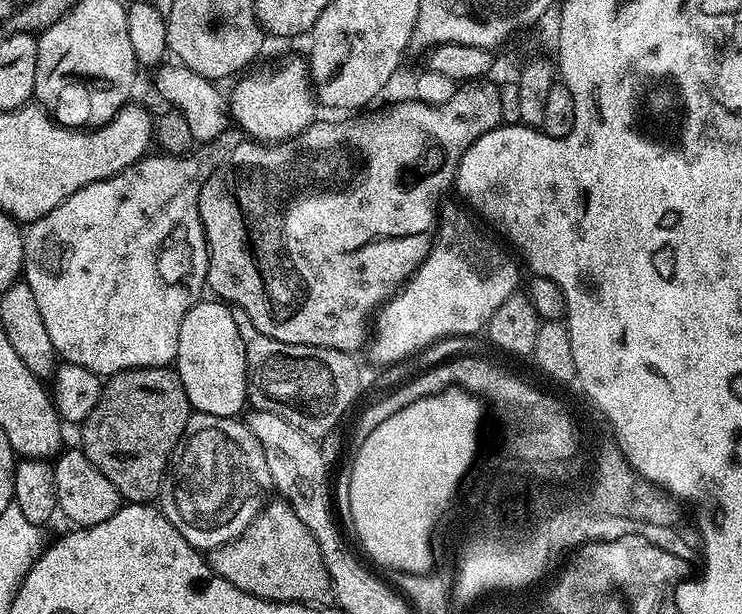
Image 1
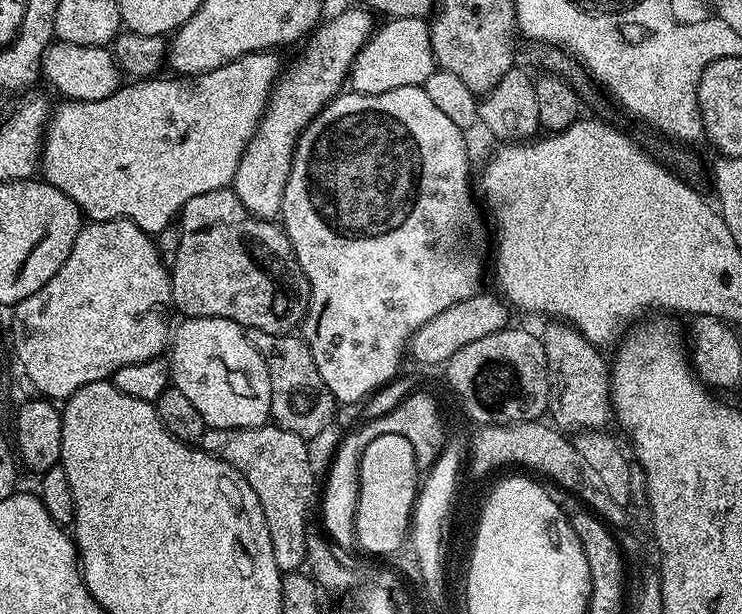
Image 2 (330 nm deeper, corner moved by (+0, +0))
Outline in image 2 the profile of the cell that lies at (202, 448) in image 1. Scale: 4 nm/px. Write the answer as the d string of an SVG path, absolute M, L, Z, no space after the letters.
M269 422L261 428L210 428L205 427L199 447L205 452L214 454L230 466L234 466L250 482L250 490L258 494L258 502L262 506L262 514L266 514L266 530L270 530L270 542L274 546L274 562L278 562L281 573L287 574L303 569L306 564L306 538L310 534L308 528L308 511L312 508L312 499L318 496L318 480L312 473L312 464L308 461L309 441L298 434L290 434L290 430L282 430Z

